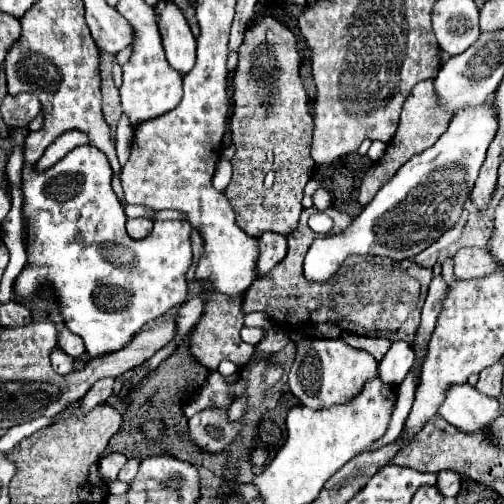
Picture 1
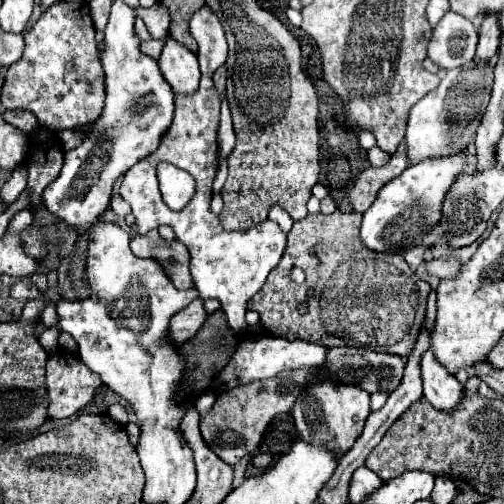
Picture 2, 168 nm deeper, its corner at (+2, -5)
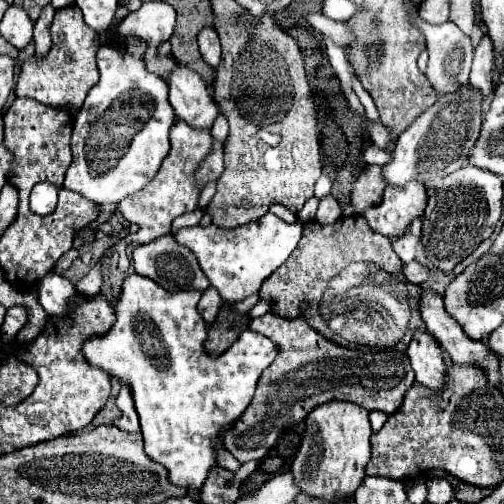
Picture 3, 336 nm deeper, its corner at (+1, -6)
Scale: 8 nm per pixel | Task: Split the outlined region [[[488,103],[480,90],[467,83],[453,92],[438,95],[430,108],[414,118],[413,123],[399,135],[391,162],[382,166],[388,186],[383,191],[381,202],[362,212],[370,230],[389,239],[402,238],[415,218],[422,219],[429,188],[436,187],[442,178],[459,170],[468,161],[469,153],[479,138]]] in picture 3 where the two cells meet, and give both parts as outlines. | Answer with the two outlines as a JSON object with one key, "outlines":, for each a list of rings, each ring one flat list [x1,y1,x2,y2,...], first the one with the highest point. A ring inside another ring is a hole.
{"outlines":[[[470,83,461,85,453,92,438,95,436,102,417,115,413,123,399,135,391,162,382,166,387,185,404,186,411,180,419,180,432,188,442,182,447,174,462,168,479,138,488,103,486,96]],[[411,180,404,186,388,185,379,204,362,212,369,229,389,239,402,238,415,218,423,217,428,202,426,182]]]}

